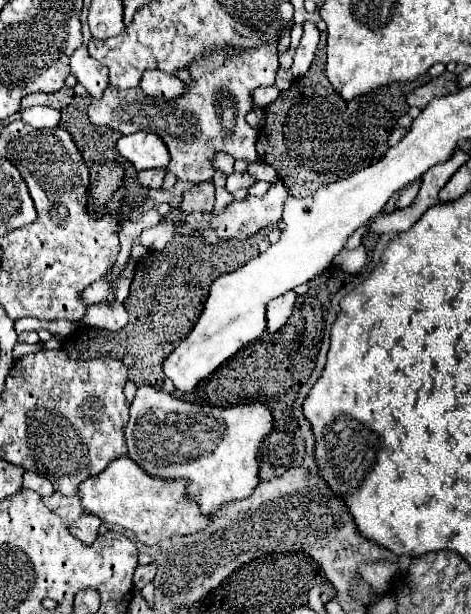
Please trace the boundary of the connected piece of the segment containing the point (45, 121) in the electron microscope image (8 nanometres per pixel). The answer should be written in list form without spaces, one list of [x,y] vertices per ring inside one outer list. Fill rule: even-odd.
[[[33,106],[19,110],[21,120],[35,128],[53,128],[59,124],[59,110],[49,106]]]

